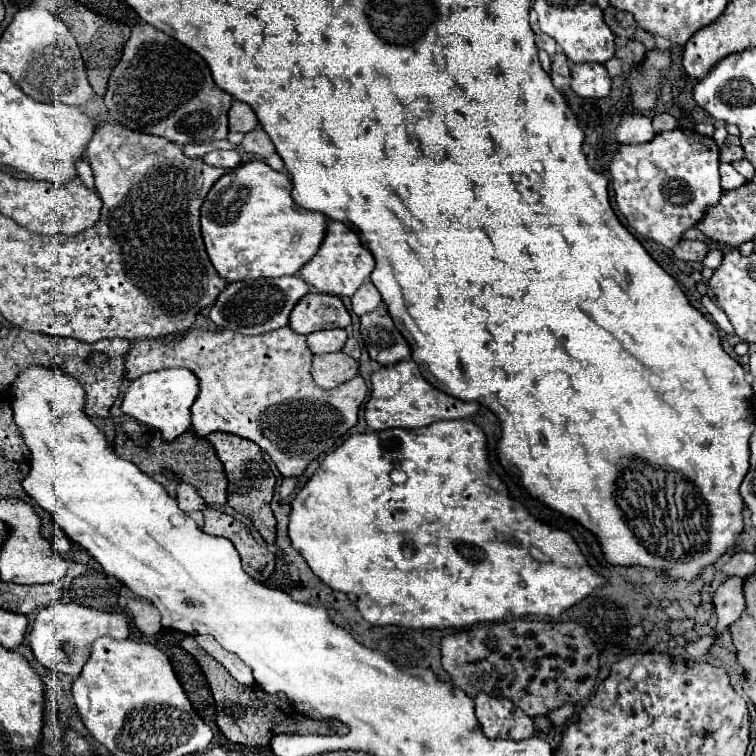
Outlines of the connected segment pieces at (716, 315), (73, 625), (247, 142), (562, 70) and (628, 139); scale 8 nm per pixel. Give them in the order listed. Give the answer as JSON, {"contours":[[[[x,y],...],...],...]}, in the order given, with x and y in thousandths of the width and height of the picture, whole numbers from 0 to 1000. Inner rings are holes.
{"contours":[[[[937,390],[929,392],[927,397],[929,403],[942,415],[942,421],[944,421],[944,426],[963,442],[963,444],[971,444],[971,434],[968,434],[968,429],[966,429],[966,423],[963,423],[963,418],[947,405],[938,394]]],[[[74,796],[50,810],[42,825],[42,833],[37,839],[37,847],[40,847],[40,857],[50,878],[56,878],[58,884],[74,892],[87,892],[87,894],[101,897],[119,868],[124,847],[135,841],[167,847],[172,841],[172,825],[169,825],[167,812],[140,812],[132,807],[103,802],[98,796],[93,799]]],[[[339,169],[339,172],[328,175],[320,185],[320,196],[323,196],[323,201],[344,206],[344,209],[354,209],[357,204],[365,201],[360,185],[354,183],[352,175],[347,175],[347,169]]],[[[743,69],[733,71],[733,77],[730,77],[730,95],[743,98],[743,101],[754,101],[754,82],[751,82],[751,77]]],[[[828,151],[820,159],[812,177],[820,190],[849,190],[849,188],[860,188],[860,183],[865,183],[865,169],[862,169],[857,153]]]]}

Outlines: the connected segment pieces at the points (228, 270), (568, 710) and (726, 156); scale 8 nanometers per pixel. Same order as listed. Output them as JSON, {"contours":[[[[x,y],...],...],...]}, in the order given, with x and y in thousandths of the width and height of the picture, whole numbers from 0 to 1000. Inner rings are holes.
{"contours":[[[[325,214],[312,220],[310,228],[294,233],[280,251],[275,254],[267,270],[267,315],[275,333],[278,347],[283,349],[288,365],[307,376],[339,368],[370,368],[370,365],[389,365],[423,328],[431,304],[431,288],[421,280],[410,280],[386,270],[386,241],[378,230],[362,228],[349,214]]],[[[749,929],[749,931],[743,931],[741,937],[725,942],[725,950],[728,950],[733,958],[746,958],[757,944],[759,944],[759,931]]],[[[958,190],[958,193],[952,196],[952,212],[955,212],[955,214],[968,217],[968,214],[981,212],[981,209],[987,209],[987,206],[984,206],[984,198],[981,198],[979,193],[966,193],[966,190]]]]}

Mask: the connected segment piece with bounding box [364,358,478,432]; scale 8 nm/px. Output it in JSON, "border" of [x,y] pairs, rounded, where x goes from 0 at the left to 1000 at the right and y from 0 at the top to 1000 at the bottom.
{"border":[[[542,474],[503,487],[500,492],[492,495],[489,505],[492,505],[492,519],[489,519],[489,529],[484,532],[481,553],[484,561],[497,571],[513,566],[558,566],[579,556],[622,553],[632,545],[632,532],[614,532],[569,511],[558,500],[550,479]]]}

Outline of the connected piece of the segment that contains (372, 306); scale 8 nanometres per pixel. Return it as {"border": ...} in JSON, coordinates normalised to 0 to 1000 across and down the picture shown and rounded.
{"border":[[[481,373],[474,386],[466,392],[466,410],[471,418],[487,415],[492,410],[497,410],[505,402],[505,394],[497,384],[497,378],[492,373]]]}

